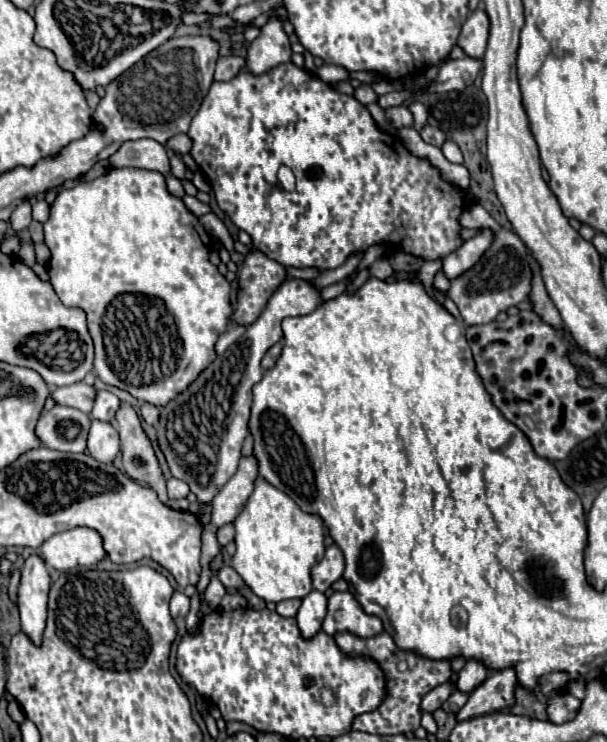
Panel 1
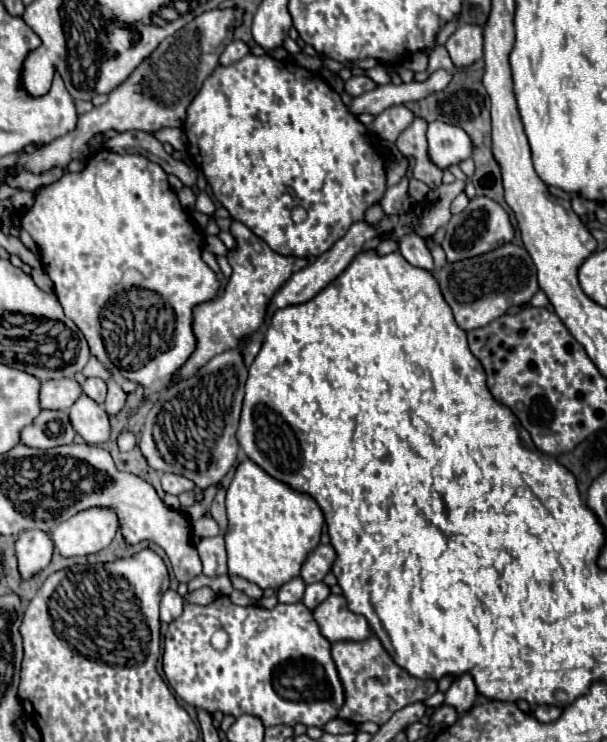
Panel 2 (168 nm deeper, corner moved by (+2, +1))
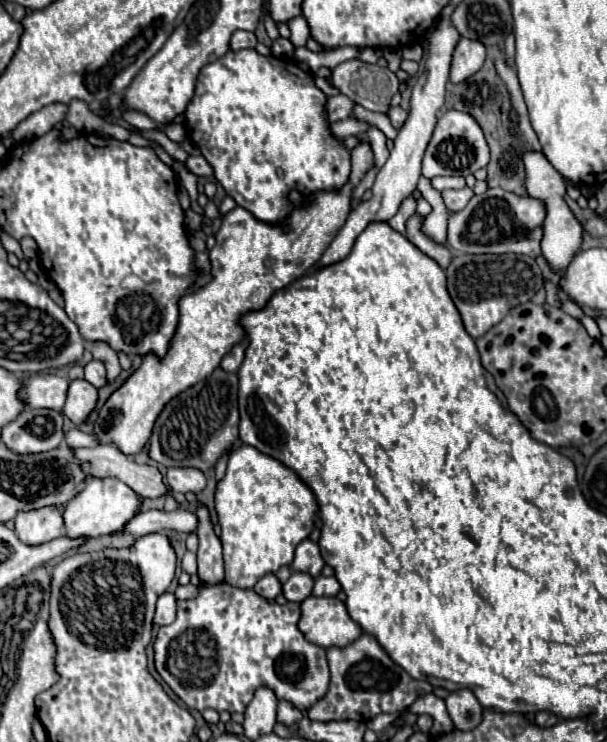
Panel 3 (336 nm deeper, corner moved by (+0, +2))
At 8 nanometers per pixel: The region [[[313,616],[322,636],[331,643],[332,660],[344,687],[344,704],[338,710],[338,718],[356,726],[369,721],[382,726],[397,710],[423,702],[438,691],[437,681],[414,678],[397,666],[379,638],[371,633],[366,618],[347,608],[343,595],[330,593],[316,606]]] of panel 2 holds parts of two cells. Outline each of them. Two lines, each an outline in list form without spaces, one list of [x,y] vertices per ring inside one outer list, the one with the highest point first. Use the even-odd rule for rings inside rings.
[[[330,593],[316,606],[313,616],[322,636],[330,643],[361,641],[372,634],[366,618],[348,609],[343,595]]]
[[[371,634],[361,641],[331,643],[331,655],[344,687],[344,704],[337,717],[356,726],[369,721],[382,726],[397,710],[423,702],[438,691],[437,681],[414,678],[397,666],[376,635]]]

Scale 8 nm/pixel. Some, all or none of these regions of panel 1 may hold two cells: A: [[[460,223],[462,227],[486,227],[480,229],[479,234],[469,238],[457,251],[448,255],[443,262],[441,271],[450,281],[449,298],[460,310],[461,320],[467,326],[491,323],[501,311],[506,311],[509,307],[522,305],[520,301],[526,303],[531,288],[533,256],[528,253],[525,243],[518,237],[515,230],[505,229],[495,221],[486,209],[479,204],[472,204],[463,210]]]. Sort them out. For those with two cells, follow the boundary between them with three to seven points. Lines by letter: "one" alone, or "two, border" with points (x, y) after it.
A: two, border (485, 229), (488, 229), (492, 236), (487, 248), (470, 268), (450, 281)

